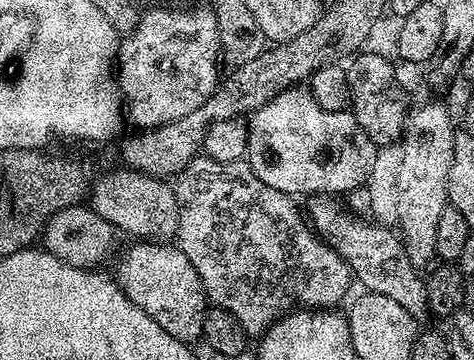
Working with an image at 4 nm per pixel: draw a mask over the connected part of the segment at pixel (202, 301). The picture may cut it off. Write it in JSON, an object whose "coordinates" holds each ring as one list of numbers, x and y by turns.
{"coordinates":[[143,239,132,243,122,253,119,254,121,257,116,265,114,280,126,299,142,307,142,311,146,311,146,315,150,315,150,319,154,319,162,331,174,335,174,339,185,343,195,342,204,331,206,298,198,271,190,267,190,259,186,259,175,244]]}

